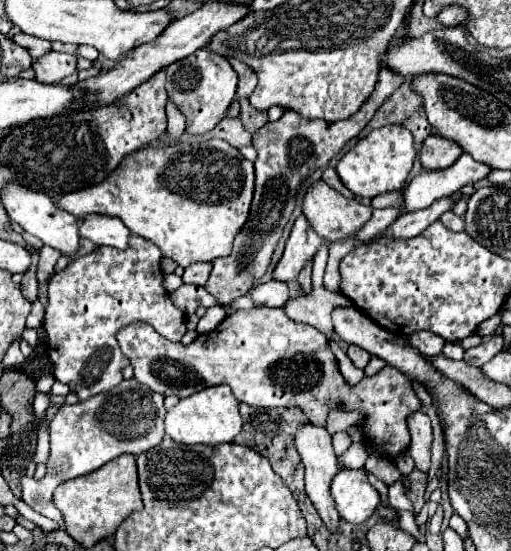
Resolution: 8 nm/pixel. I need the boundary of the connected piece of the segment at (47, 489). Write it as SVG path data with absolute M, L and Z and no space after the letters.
M136 378L122 380L116 388L96 394L74 406L62 406L50 420L50 458L46 464L48 472L42 480L22 476L22 500L38 514L54 522L62 522L62 514L52 502L54 490L62 482L86 476L122 454L140 456L142 452L160 444L164 436L164 414L164 396L152 392Z

